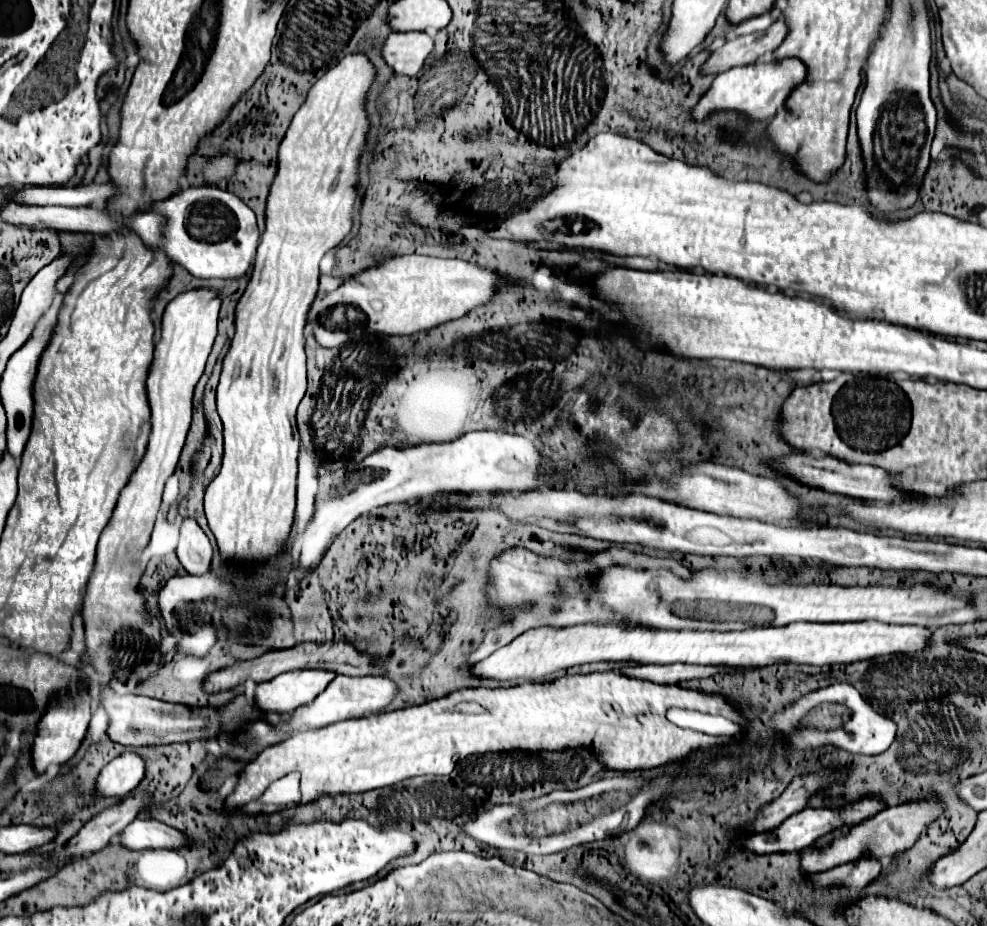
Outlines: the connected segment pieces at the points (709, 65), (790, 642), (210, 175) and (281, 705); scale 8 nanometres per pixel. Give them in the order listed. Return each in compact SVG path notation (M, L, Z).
M778 19L770 29L764 33L750 33L734 39L726 39L724 45L714 49L708 57L708 61L700 67L702 75L720 75L732 67L742 67L760 61L764 55L772 53L782 39L786 37L786 25L782 19Z
M858 621L858 623L790 623L784 627L752 627L748 631L668 631L668 629L624 629L620 625L572 625L572 627L538 627L518 635L506 647L494 651L490 657L474 665L476 675L494 679L534 679L544 681L544 675L566 669L572 665L584 665L594 661L638 661L638 663L694 663L694 665L726 665L726 667L766 667L776 663L806 663L806 665L834 665L834 663L854 663L864 659L876 659L880 655L926 651L930 641L930 631L916 625L886 625L880 621Z
M220 155L216 159L208 159L206 165L206 179L210 183L214 183L216 179L224 179L230 177L232 171L236 167L236 159L232 159L232 155Z
M324 669L280 673L274 679L256 685L254 703L268 713L292 713L296 707L314 701L334 677L334 671Z

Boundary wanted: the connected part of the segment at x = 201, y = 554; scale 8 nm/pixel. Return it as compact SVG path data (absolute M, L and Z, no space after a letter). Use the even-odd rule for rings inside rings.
M184 519L180 525L180 541L178 541L178 559L190 575L204 575L210 569L212 561L212 545L204 531L198 527L194 519Z

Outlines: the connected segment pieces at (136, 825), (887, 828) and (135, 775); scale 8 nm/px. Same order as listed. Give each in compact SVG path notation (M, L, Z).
M134 819L120 839L128 849L180 849L192 843L182 831L156 819Z
M932 791L926 797L920 799L912 799L908 803L896 805L896 807L888 807L884 811L880 811L880 815L864 821L862 825L856 825L850 829L848 835L840 835L838 839L834 839L834 843L830 847L826 847L824 851L816 851L814 847L808 847L802 851L802 869L808 873L820 873L820 871L828 871L836 865L848 863L852 859L858 859L858 855L876 855L876 857L892 857L896 853L908 851L918 837L922 835L924 829L928 829L934 821L938 821L946 811L944 801Z
M124 753L112 759L96 779L98 797L122 797L128 791L134 791L144 779L144 761L136 753Z

